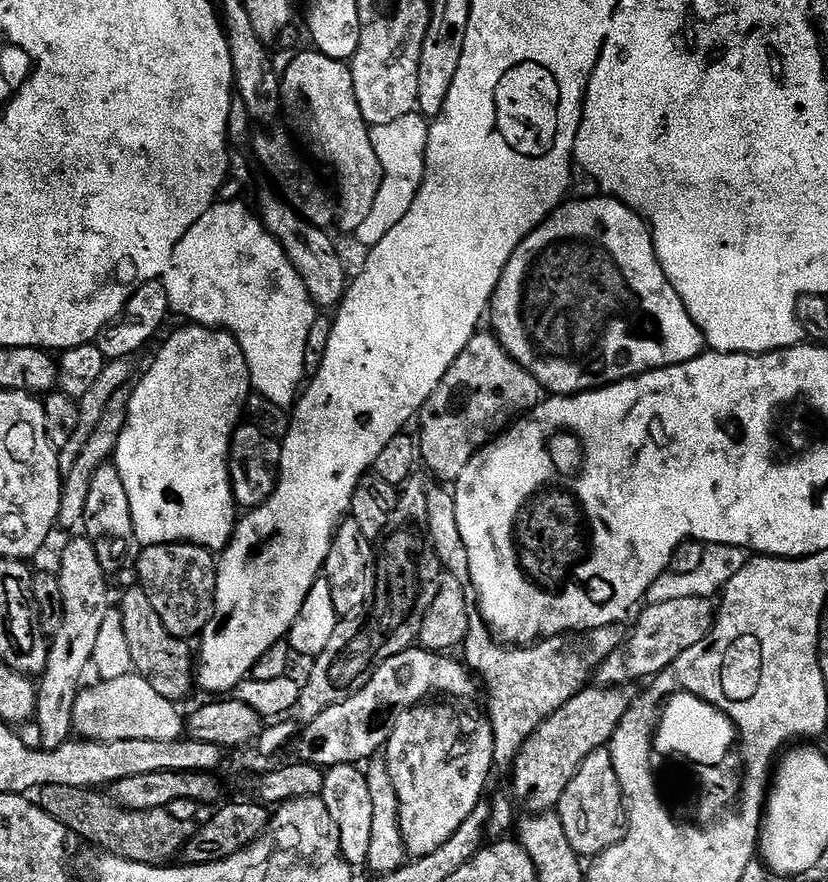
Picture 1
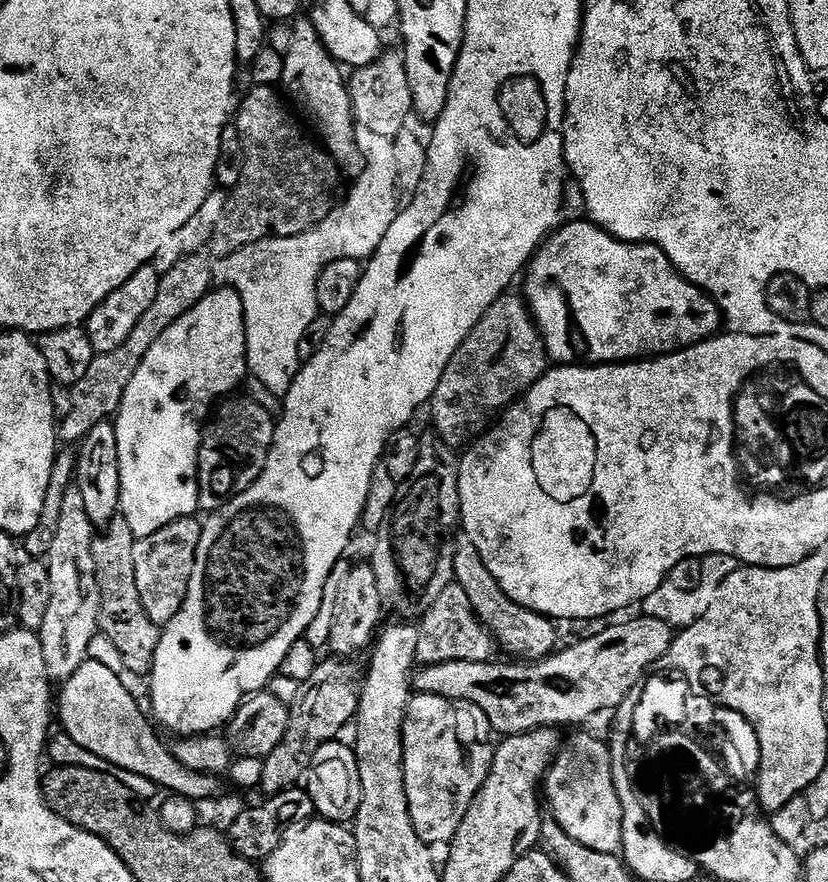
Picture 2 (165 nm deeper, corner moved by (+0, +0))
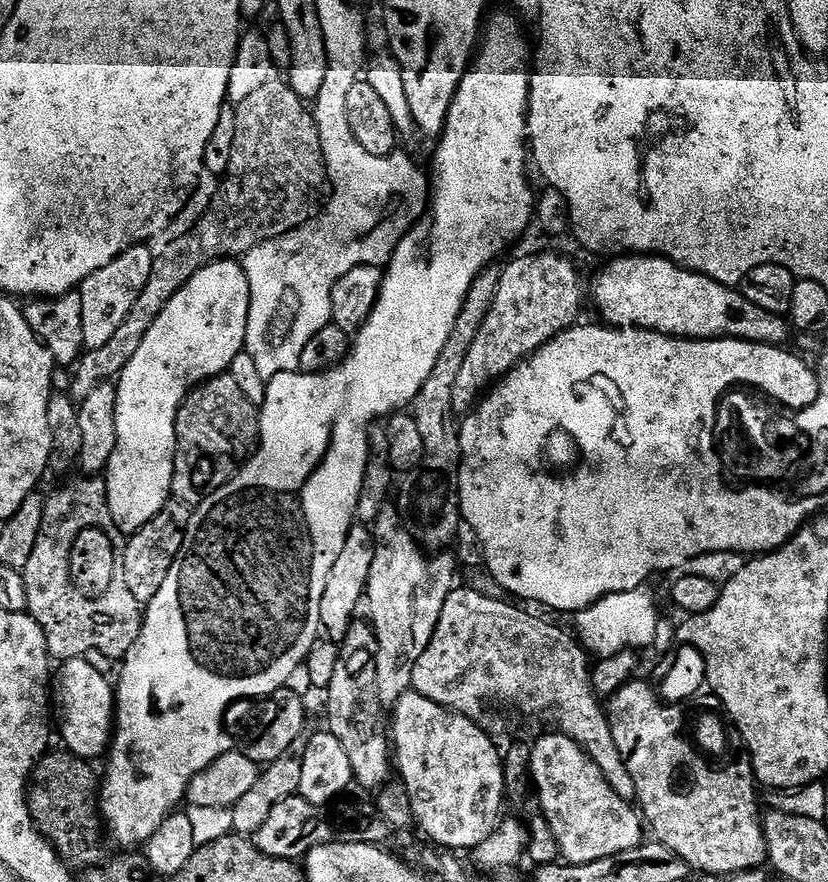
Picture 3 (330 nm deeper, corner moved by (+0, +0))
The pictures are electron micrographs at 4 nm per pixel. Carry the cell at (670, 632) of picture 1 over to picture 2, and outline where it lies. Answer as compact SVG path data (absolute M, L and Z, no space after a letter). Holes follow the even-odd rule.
M640 616L613 628L604 628L597 636L576 644L573 648L561 647L555 654L539 662L450 662L435 666L424 666L415 673L414 688L426 696L444 696L465 704L478 706L486 718L490 718L493 733L501 737L517 736L523 732L533 732L539 728L564 730L567 724L584 726L591 716L599 712L611 713L630 694L630 690L641 687L647 668L652 668L667 657L672 648L674 628L656 616Z

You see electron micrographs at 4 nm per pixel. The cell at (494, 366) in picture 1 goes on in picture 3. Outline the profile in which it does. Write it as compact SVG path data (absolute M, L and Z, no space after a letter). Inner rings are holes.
M544 252L541 256L520 256L504 266L494 306L484 319L482 330L474 346L470 346L466 362L462 362L462 371L454 382L456 413L471 413L485 393L503 380L508 371L533 356L543 344L573 327L581 319L584 296L586 300L586 288L580 285L579 270L564 256Z

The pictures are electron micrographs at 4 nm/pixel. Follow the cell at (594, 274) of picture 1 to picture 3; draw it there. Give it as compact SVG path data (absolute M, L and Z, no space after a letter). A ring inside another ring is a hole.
M620 254L605 266L590 284L590 296L596 299L596 308L600 311L599 319L605 325L614 328L645 328L658 334L679 336L682 340L748 340L752 344L787 345L790 324L778 314L770 314L770 310L762 310L762 306L754 306L743 291L727 284L720 284L714 278L703 276L700 272L692 272L689 268L681 268L672 260L655 254Z

